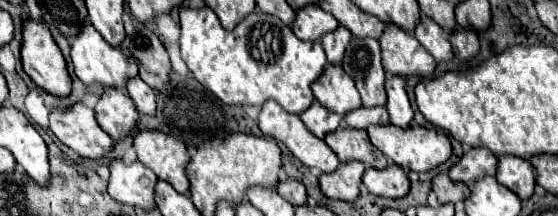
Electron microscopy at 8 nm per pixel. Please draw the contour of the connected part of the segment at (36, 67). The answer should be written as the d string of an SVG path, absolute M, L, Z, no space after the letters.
M30 18L24 22L22 66L32 82L44 92L58 98L66 98L72 92L66 60L44 22L34 22Z

